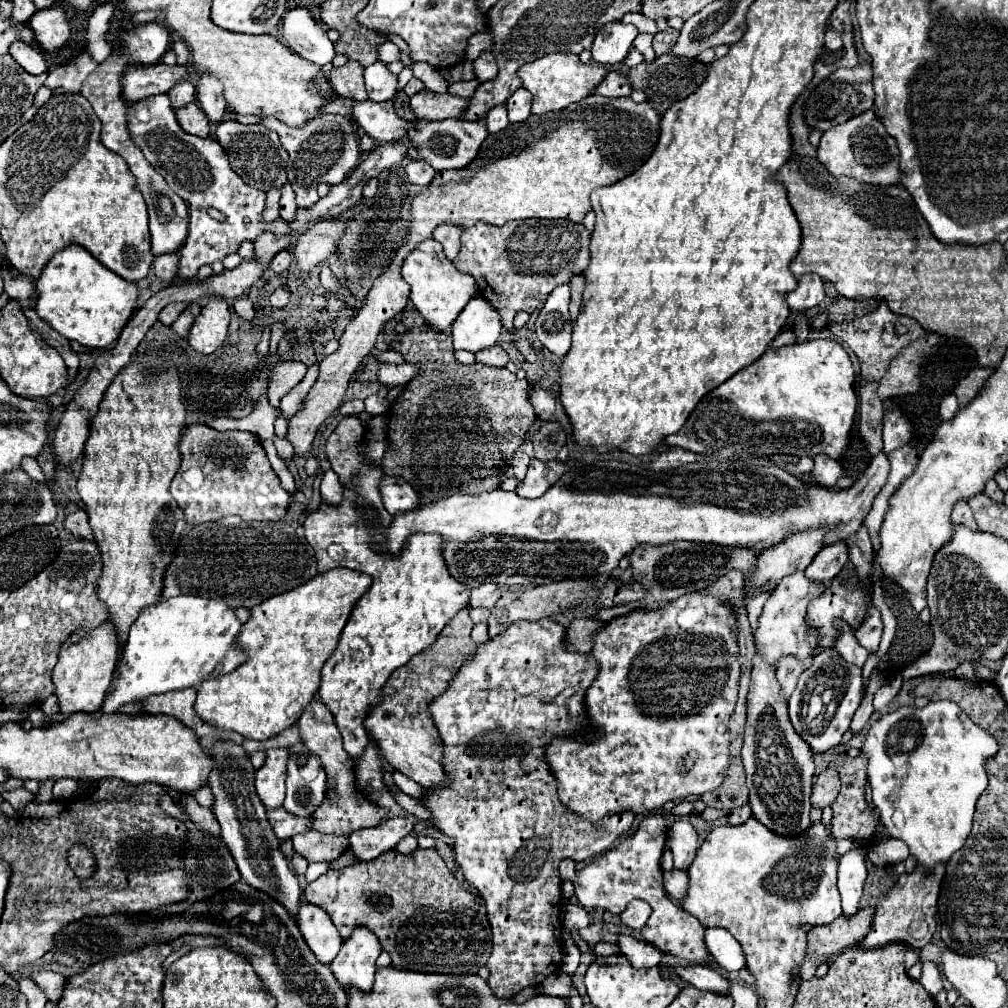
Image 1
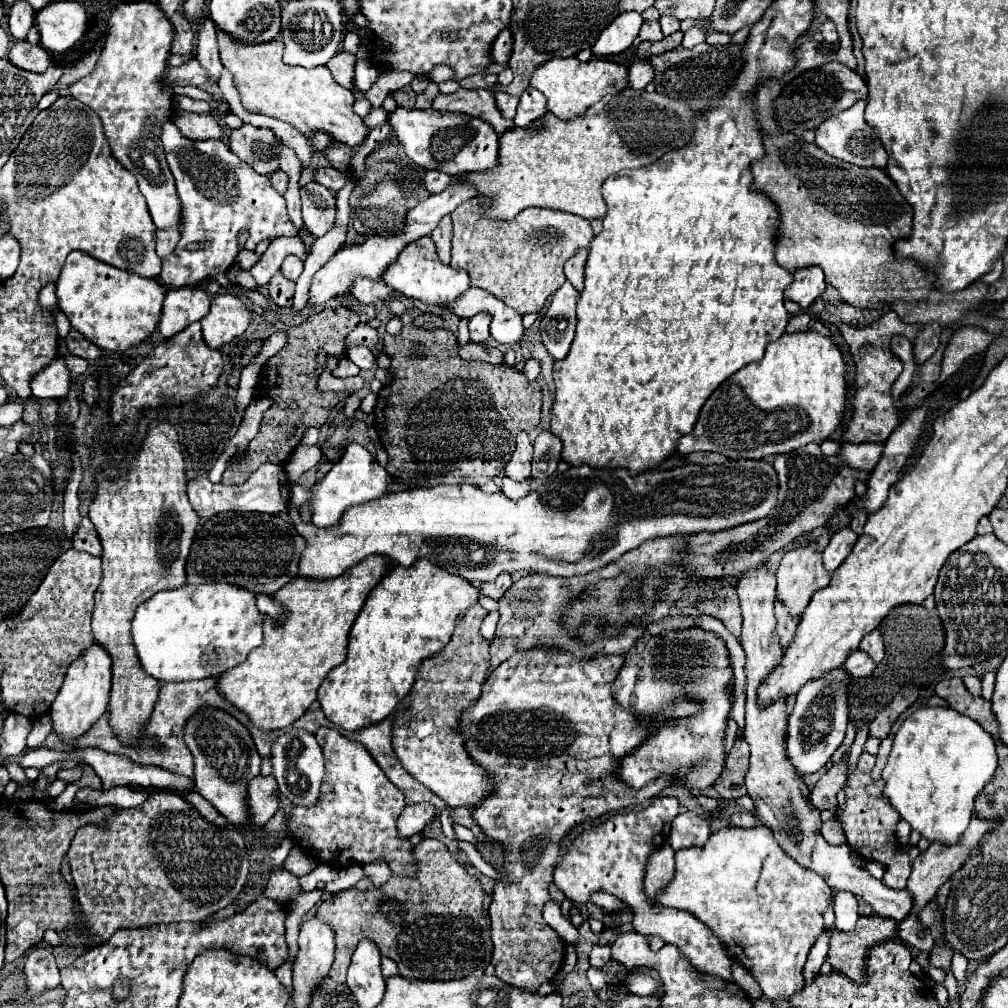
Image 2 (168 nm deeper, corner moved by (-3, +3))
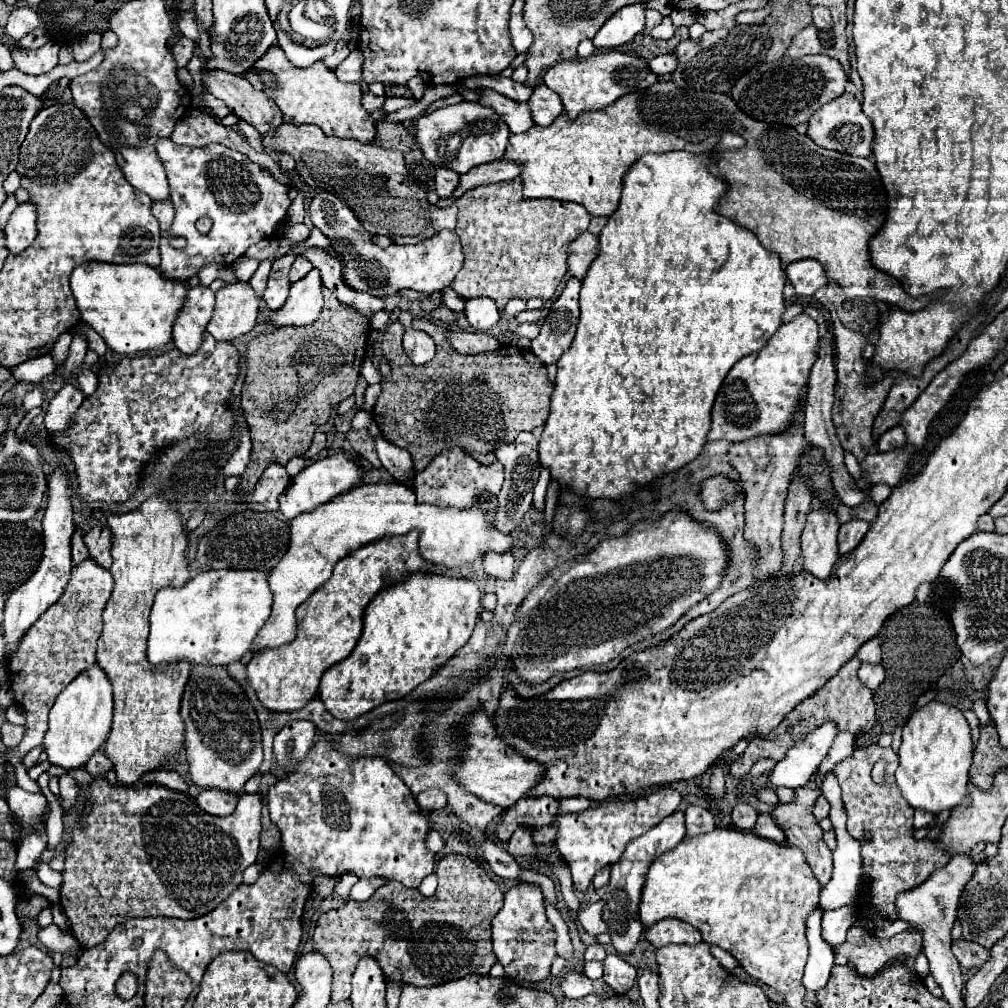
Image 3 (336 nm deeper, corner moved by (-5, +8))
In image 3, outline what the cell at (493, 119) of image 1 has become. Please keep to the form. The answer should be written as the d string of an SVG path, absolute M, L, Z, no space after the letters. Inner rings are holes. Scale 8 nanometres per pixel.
M481 75L481 77L469 77L461 83L463 87L491 87L495 89L497 93L513 99L513 101L529 101L533 89L531 87L525 87L521 83L515 83L513 79L507 79L507 77L501 77L501 75Z

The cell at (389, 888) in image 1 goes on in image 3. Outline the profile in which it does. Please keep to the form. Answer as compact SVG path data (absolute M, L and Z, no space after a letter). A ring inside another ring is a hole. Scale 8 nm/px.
M445 855L437 861L437 867L435 867L435 875L439 879L439 887L435 891L433 897L425 897L419 893L419 889L409 889L397 881L389 881L387 885L381 885L371 899L359 903L359 901L347 901L345 905L337 907L337 909L331 909L327 913L323 913L319 919L317 919L317 925L315 925L315 931L313 931L313 949L323 953L329 963L331 963L331 969L333 969L333 993L331 993L331 1001L343 1001L349 997L351 993L351 975L357 967L357 961L363 957L363 955L371 955L377 959L377 963L381 965L383 973L387 979L395 979L399 983L413 983L413 985L419 985L419 987L431 987L431 985L439 985L439 983L447 983L447 981L453 981L453 979L461 979L465 975L471 975L471 973L479 973L479 975L489 975L489 969L493 967L493 963L497 963L497 957L493 955L493 949L491 949L491 919L499 913L501 905L503 905L503 893L501 889L497 887L497 883L485 873L483 867L479 867L477 863L473 863L469 857L465 855Z

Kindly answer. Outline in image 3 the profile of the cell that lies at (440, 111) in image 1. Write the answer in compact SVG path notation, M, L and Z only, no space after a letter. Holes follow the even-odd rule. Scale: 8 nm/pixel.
M477 87L477 93L479 93L479 103L491 107L509 125L511 133L523 133L529 127L533 127L533 119L527 103L517 103L501 93L493 93L493 89Z

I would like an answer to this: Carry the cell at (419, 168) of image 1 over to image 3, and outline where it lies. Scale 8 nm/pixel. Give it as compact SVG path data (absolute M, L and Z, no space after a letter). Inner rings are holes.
M437 169L435 173L435 191L439 193L439 197L449 197L453 193L453 189L459 183L459 175L449 171L449 169Z

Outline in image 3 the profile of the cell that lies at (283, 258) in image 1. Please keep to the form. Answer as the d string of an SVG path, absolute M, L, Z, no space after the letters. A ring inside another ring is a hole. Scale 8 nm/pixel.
M299 255L299 257L293 261L293 265L291 265L291 273L289 273L289 279L291 279L291 283L295 283L295 281L303 279L303 277L305 277L305 275L307 275L311 269L313 269L311 261Z

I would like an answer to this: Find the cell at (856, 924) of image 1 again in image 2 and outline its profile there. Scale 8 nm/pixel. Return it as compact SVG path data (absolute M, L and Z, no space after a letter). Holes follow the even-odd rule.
M861 916L855 930L837 934L831 930L831 950L827 962L849 980L861 984L865 980L865 960L875 944L897 938L897 922L881 916Z

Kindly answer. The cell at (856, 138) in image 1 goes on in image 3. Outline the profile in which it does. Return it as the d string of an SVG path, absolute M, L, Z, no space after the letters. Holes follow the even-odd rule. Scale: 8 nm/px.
M845 93L839 99L831 101L829 105L823 105L819 111L815 111L813 117L809 119L807 135L819 147L833 149L839 153L859 155L859 157L871 157L871 153L873 153L871 149L873 149L873 141L875 141L875 131L871 127L871 121L867 119L867 115L861 109L861 103L851 93Z

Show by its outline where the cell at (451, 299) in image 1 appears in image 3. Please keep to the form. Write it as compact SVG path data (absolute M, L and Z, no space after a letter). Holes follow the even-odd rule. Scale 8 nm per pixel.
M317 193L313 197L311 205L309 205L309 217L311 217L311 223L333 241L331 247L343 257L343 261L345 261L345 267L343 267L345 283L351 285L357 291L367 291L367 293L371 293L375 297L393 295L393 293L397 293L401 289L415 289L415 291L423 291L423 293L443 291L443 289L451 287L455 275L459 273L459 269L463 265L463 251L461 251L459 237L455 233L449 233L449 231L441 231L441 233L433 235L431 239L423 239L423 241L419 241L415 245L389 245L387 249L373 245L371 243L371 235L363 229L359 219L333 193Z

